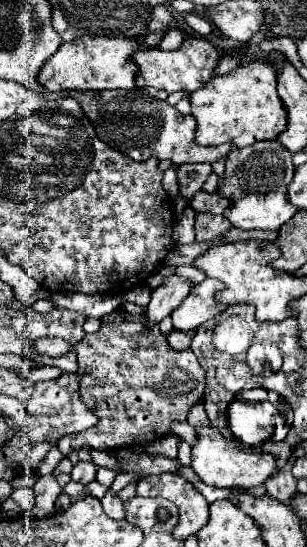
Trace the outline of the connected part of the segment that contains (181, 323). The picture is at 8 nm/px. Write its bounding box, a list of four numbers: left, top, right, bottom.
[171,279,225,331]

